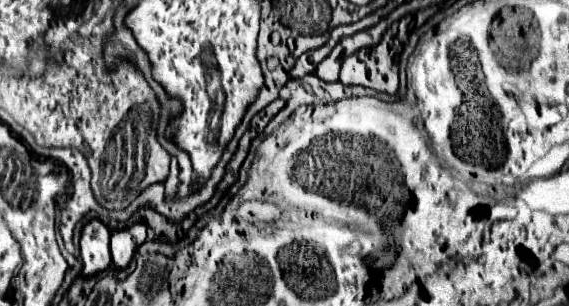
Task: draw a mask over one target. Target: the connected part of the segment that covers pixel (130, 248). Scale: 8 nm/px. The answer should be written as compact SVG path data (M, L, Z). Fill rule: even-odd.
M143 223L133 225L127 231L117 231L111 235L111 263L115 269L125 269L137 249L137 245L141 245L145 241L147 235L147 227ZM139 233L139 239L137 239Z

